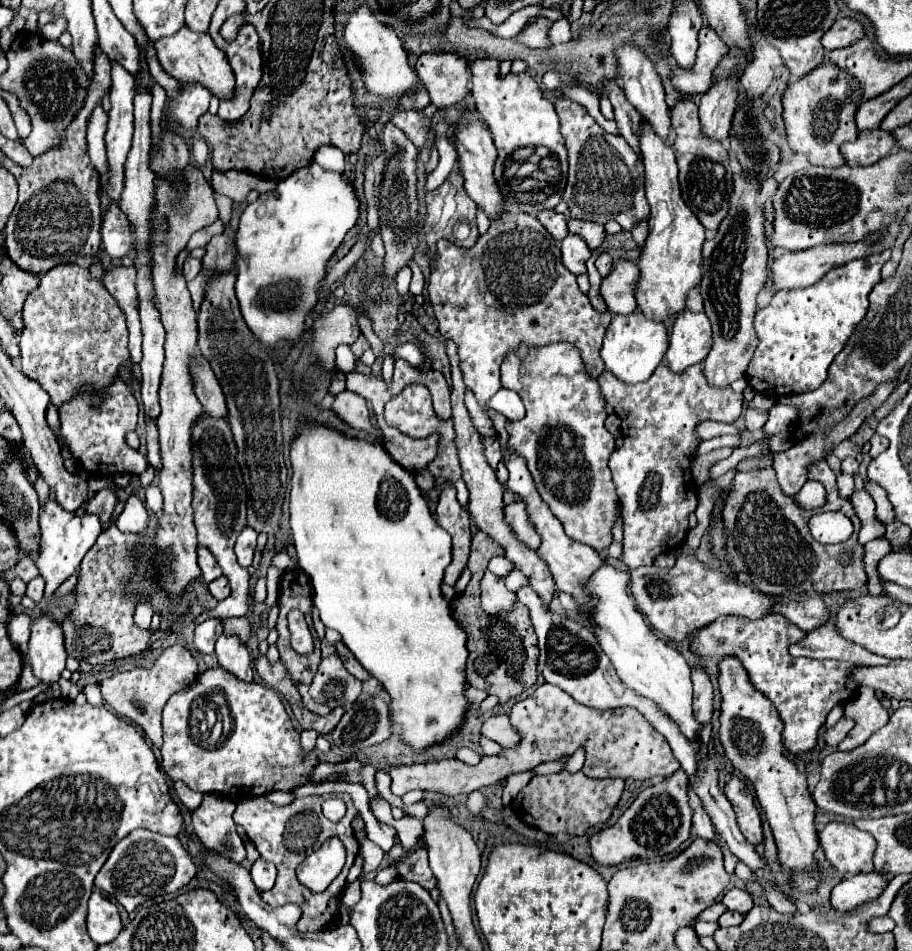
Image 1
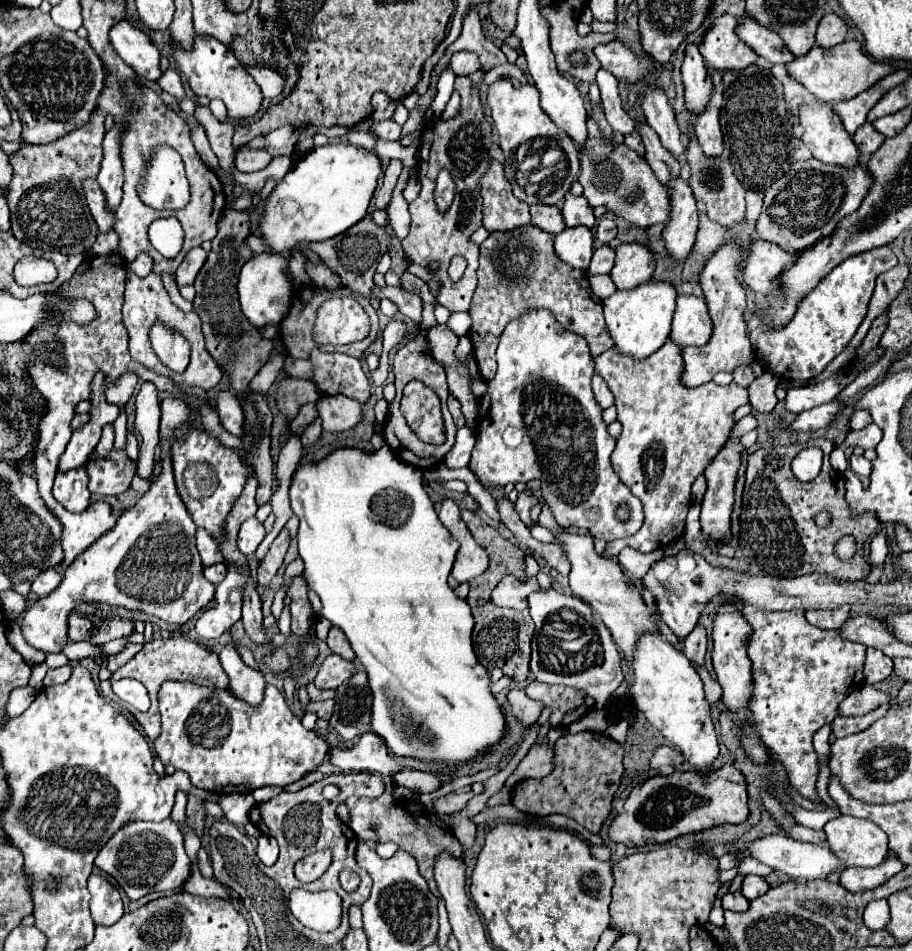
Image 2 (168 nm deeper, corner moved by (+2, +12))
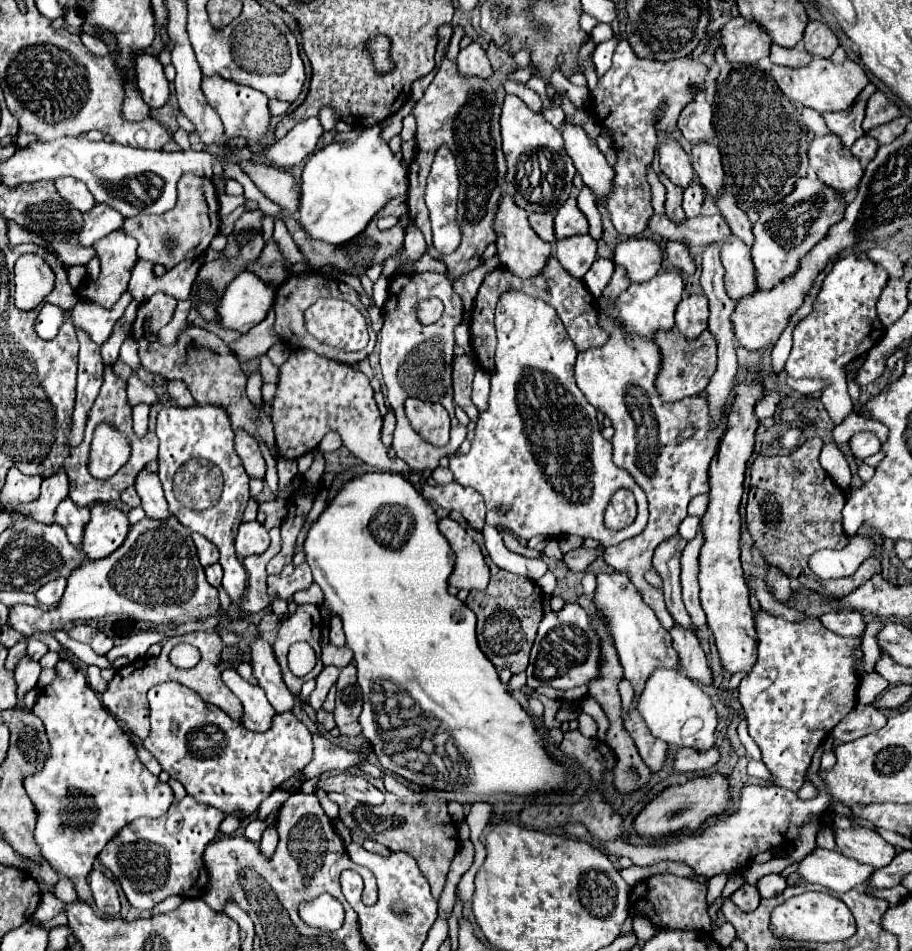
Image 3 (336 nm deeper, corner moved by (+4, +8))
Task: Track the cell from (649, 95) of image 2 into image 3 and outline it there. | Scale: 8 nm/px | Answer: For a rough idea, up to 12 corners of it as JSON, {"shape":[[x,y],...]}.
{"shape":[[661,135],[659,167],[679,187],[693,181],[689,155]]}

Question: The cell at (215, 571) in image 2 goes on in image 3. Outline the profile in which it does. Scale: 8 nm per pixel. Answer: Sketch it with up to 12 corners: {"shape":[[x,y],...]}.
{"shape":[[209,565],[205,569],[207,581],[213,587],[221,587],[221,565]]}

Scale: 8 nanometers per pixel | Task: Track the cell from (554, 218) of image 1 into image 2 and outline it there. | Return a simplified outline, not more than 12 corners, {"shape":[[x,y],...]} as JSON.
{"shape":[[531,205],[539,229],[557,235],[565,229],[561,209]]}

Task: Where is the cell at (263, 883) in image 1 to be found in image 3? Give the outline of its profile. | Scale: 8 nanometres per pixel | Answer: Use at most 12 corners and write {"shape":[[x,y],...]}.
{"shape":[[275,825],[261,837],[259,849],[269,859],[277,847]]}

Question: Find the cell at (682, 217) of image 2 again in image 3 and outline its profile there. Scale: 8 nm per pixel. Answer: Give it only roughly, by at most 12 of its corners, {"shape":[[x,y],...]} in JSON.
{"shape":[[691,181],[683,191],[683,211],[687,217],[701,213],[703,189]]}

